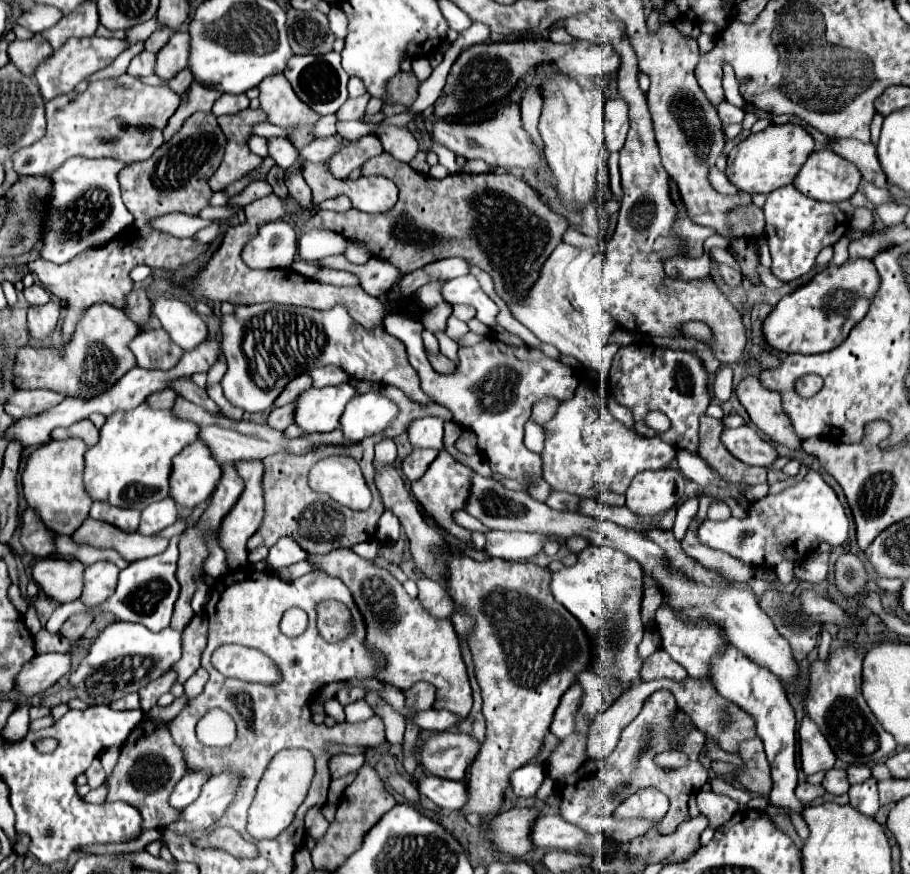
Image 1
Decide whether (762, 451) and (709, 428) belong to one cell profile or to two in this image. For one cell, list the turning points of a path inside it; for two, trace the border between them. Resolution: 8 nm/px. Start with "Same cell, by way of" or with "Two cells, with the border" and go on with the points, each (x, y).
Two cells, with the border (724, 428), (721, 441), (733, 457), (740, 459), (747, 465), (764, 467), (768, 470)

